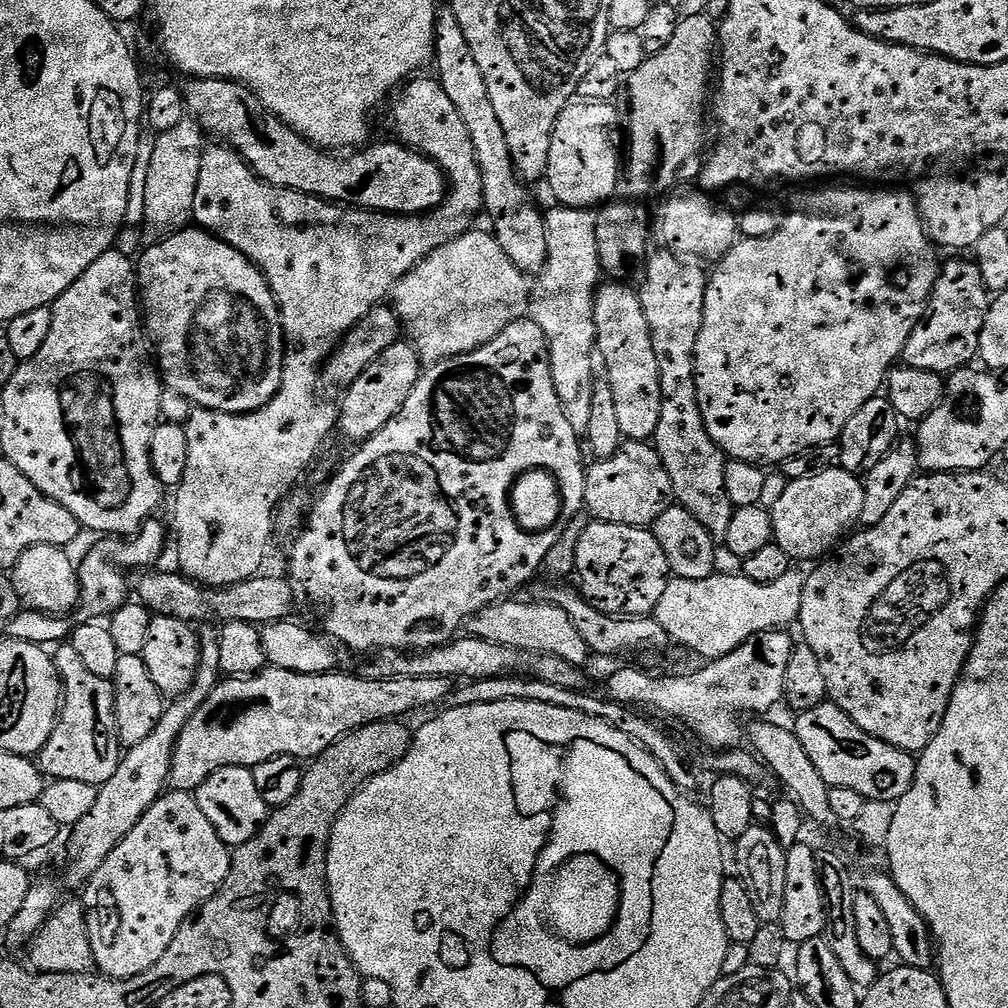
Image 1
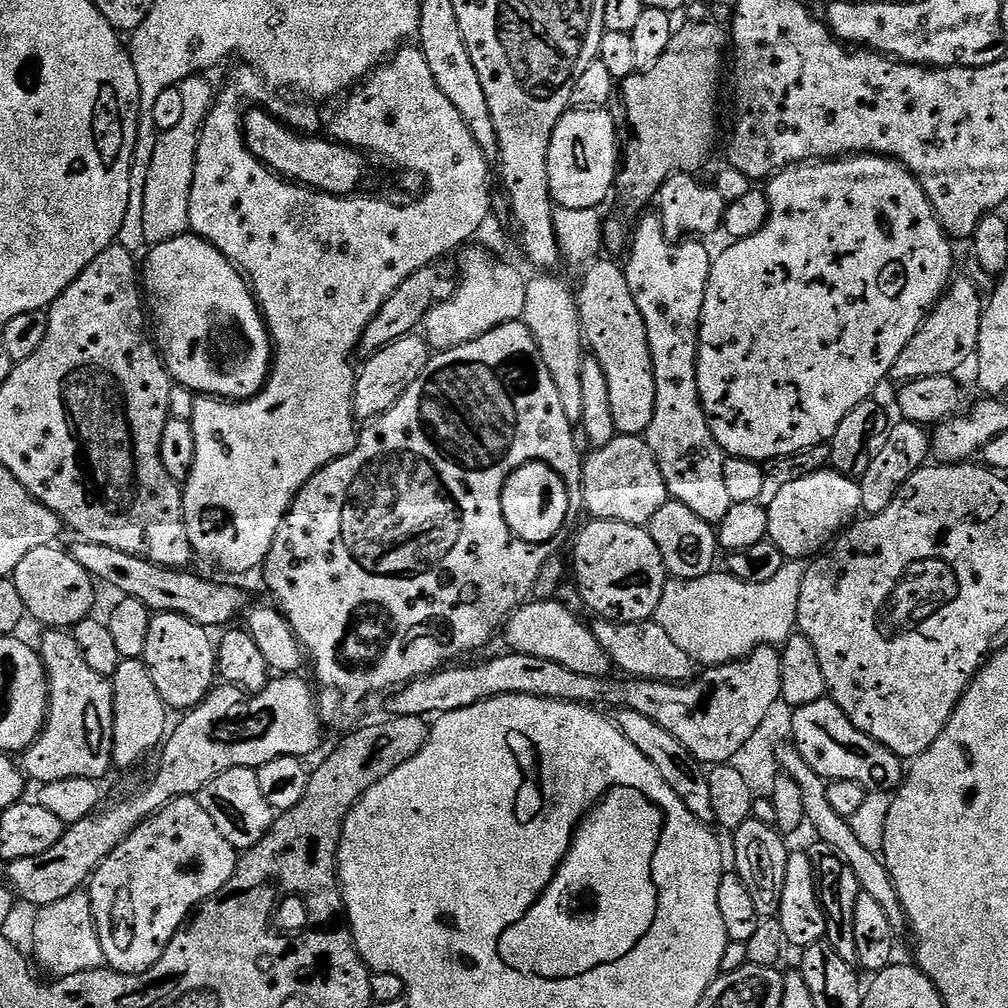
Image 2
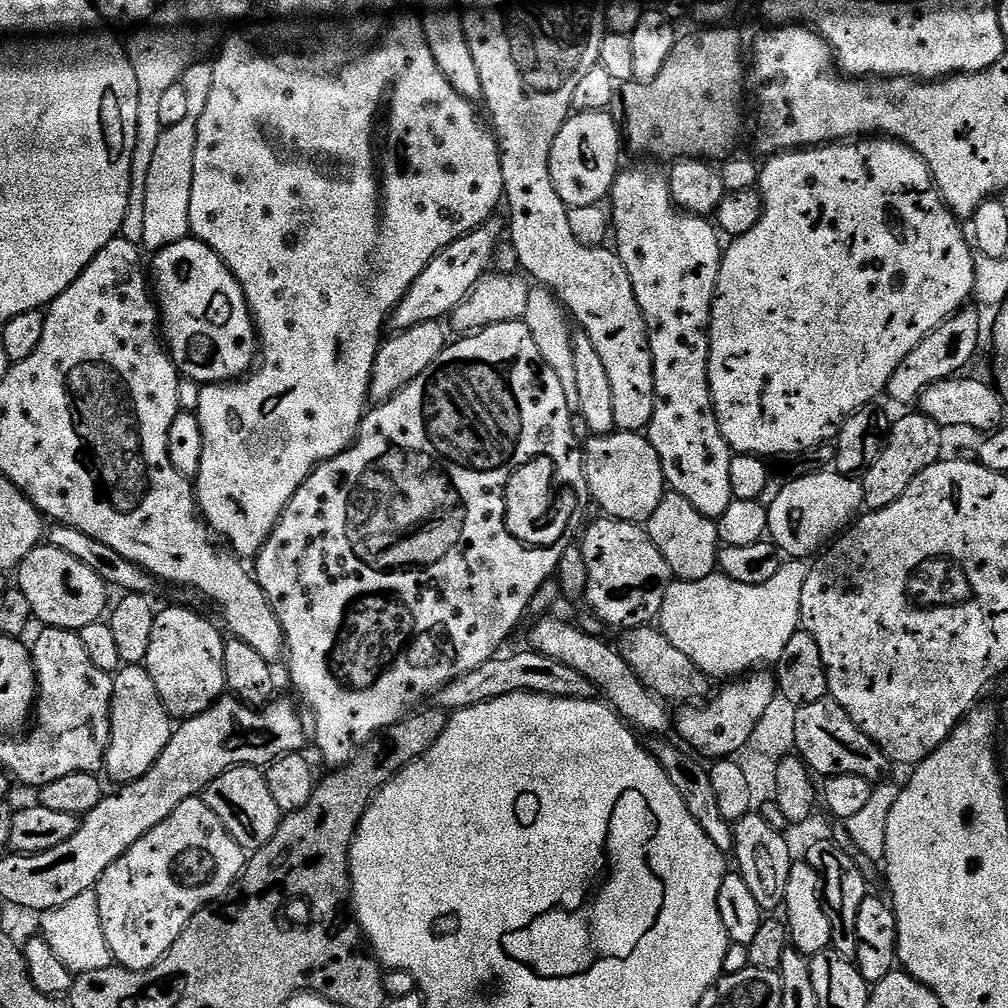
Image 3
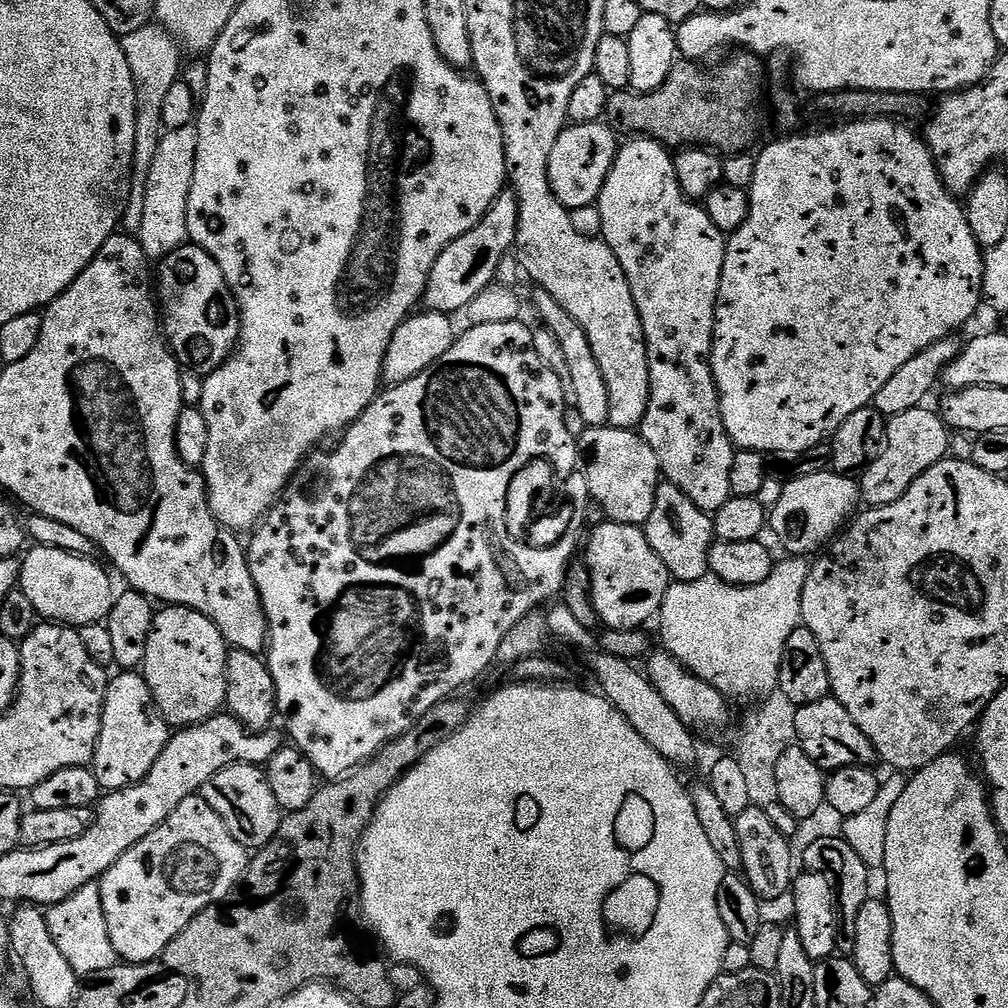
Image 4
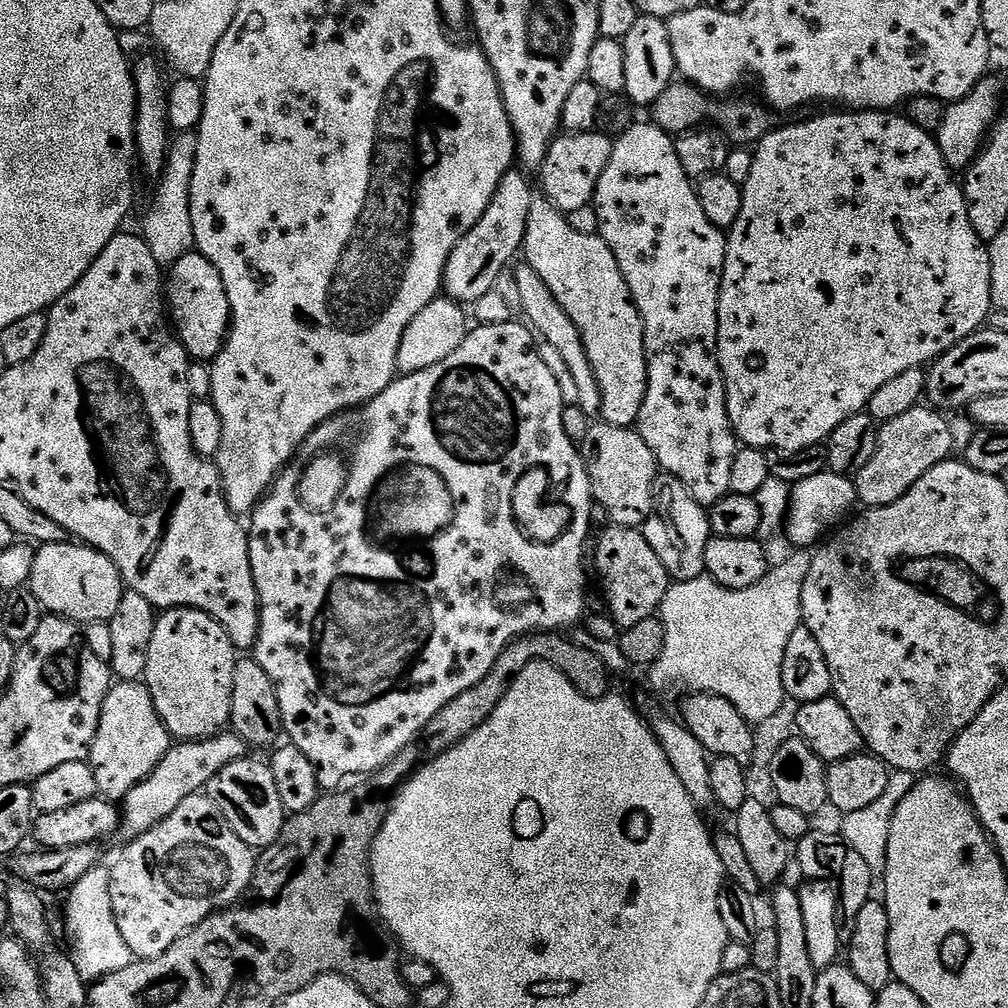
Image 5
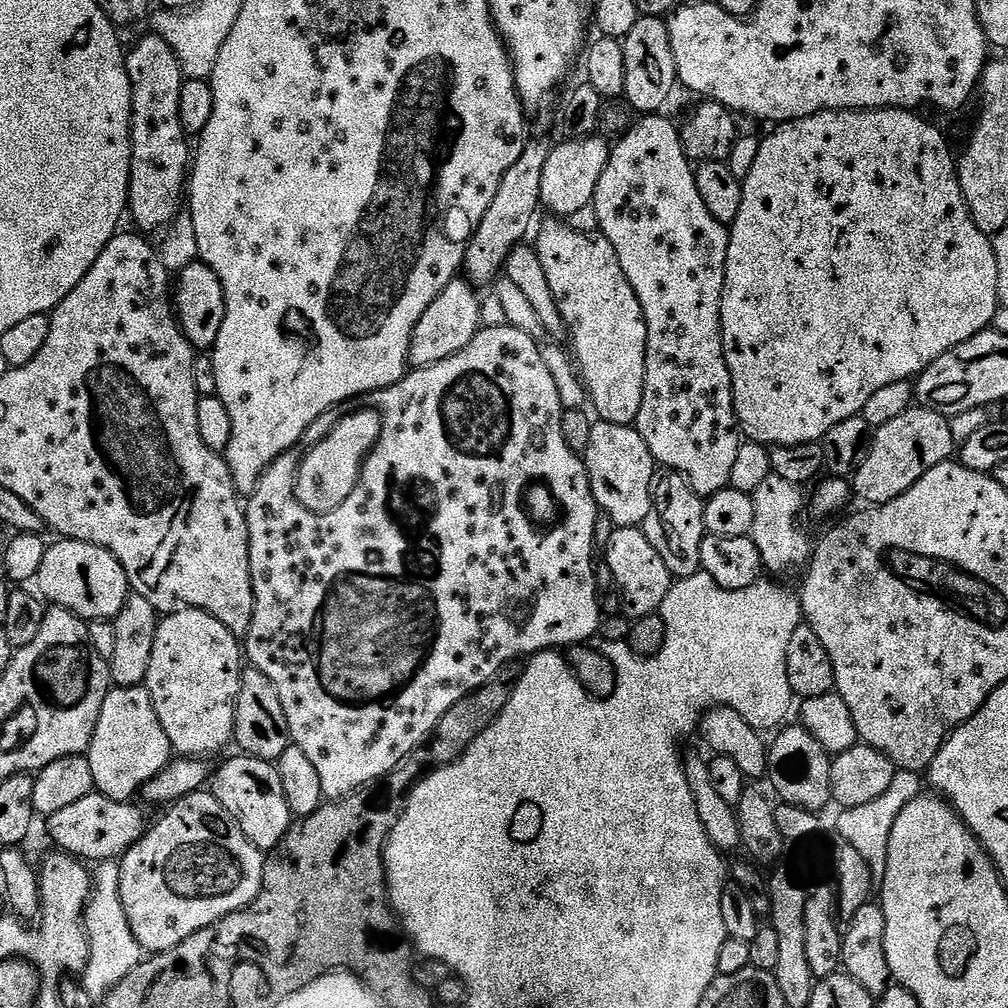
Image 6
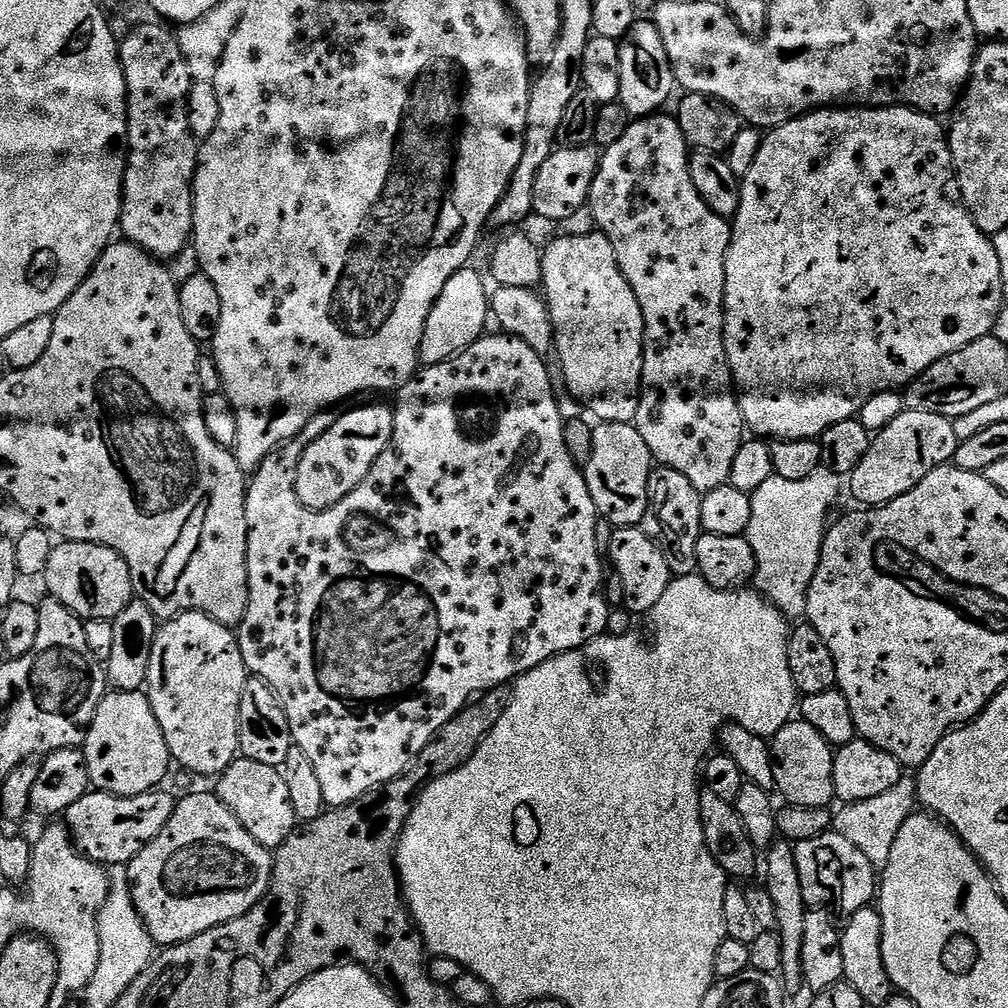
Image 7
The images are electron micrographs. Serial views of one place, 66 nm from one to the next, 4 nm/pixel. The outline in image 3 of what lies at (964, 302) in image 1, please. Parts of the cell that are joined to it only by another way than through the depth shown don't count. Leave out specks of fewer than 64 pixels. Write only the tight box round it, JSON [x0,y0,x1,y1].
[886,307,981,405]

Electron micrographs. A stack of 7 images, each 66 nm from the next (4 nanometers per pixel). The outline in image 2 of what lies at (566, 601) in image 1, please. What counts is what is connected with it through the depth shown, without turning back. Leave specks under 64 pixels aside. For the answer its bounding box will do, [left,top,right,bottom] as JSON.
[590,618,694,684]

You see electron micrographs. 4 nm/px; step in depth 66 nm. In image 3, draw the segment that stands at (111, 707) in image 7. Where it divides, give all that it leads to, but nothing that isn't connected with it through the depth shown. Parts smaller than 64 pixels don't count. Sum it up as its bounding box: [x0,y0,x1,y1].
[103,664,174,786]

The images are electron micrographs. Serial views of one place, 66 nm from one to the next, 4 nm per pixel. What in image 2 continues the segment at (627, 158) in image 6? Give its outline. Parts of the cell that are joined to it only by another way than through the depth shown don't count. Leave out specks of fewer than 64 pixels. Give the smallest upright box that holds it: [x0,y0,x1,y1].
[624,215,733,526]

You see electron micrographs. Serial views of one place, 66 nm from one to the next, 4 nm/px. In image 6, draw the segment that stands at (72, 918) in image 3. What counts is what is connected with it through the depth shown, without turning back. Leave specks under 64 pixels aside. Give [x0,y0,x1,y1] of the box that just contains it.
[82,860,142,1002]

